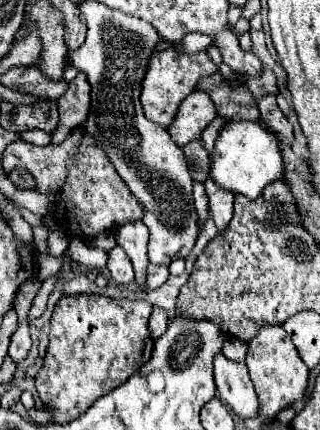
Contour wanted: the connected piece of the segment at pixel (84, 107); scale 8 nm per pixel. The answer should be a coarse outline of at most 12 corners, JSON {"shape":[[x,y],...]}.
{"shape":[[80,72],[56,102],[60,124],[50,134],[60,144],[86,122],[90,84]]}

